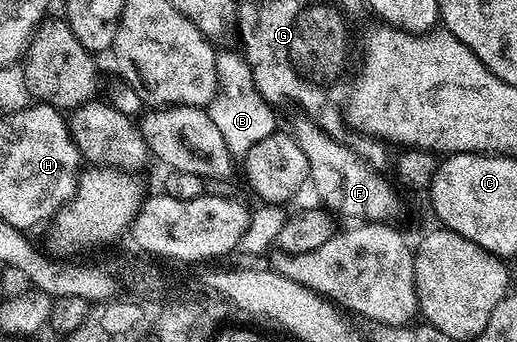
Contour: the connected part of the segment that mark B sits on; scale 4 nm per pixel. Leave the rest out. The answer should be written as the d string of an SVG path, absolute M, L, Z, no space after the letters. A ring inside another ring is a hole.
M240 53L217 56L217 95L207 107L211 120L215 120L215 128L223 136L229 153L234 159L241 160L263 136L271 136L278 129L277 118L273 115L274 107L266 102L264 96L255 88L255 80L248 62Z

